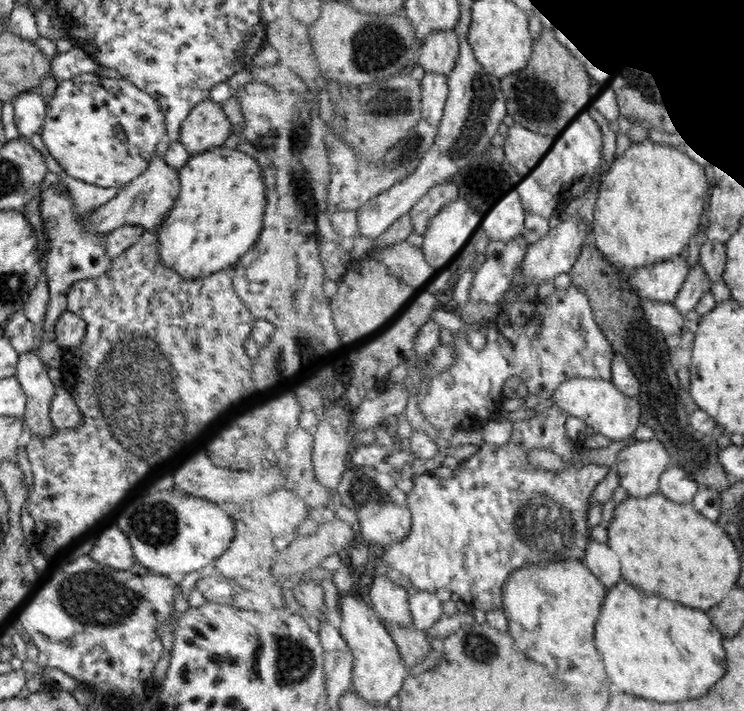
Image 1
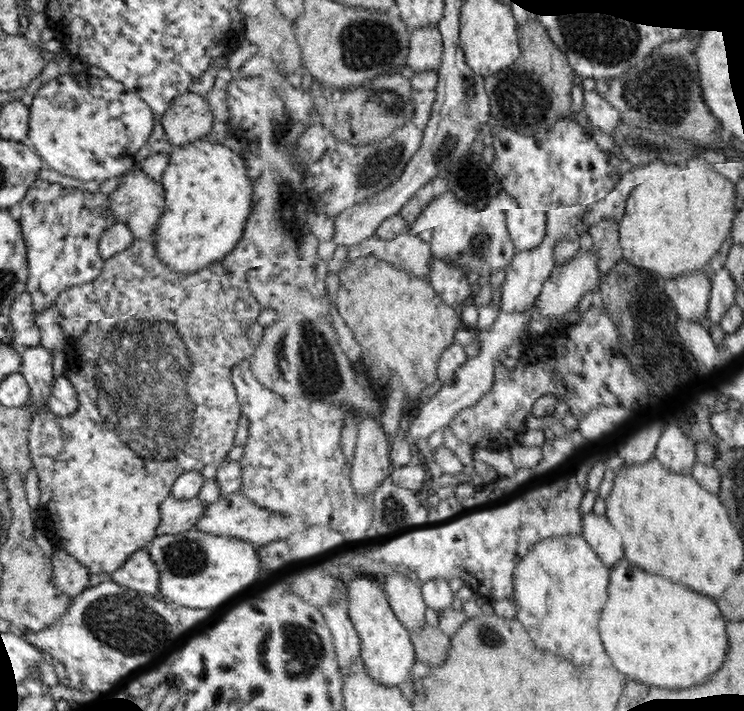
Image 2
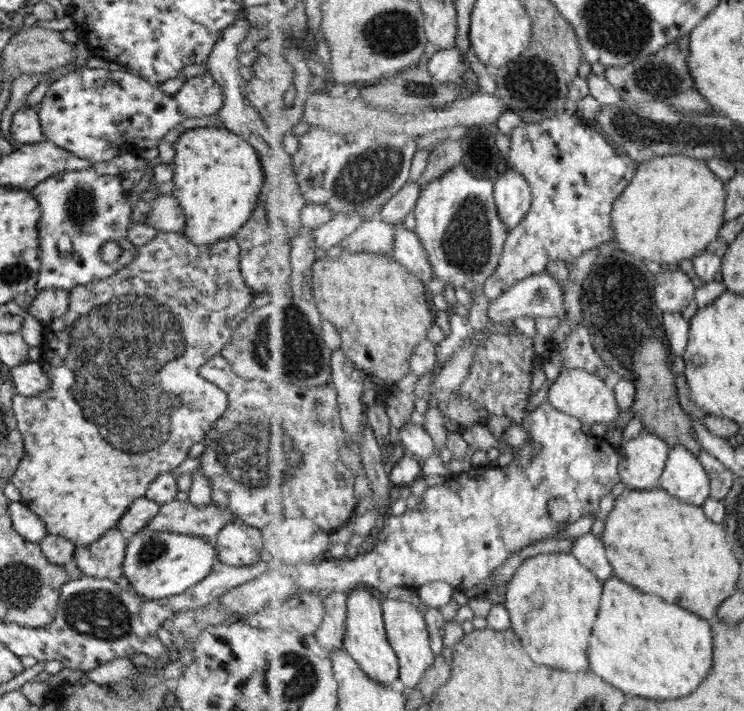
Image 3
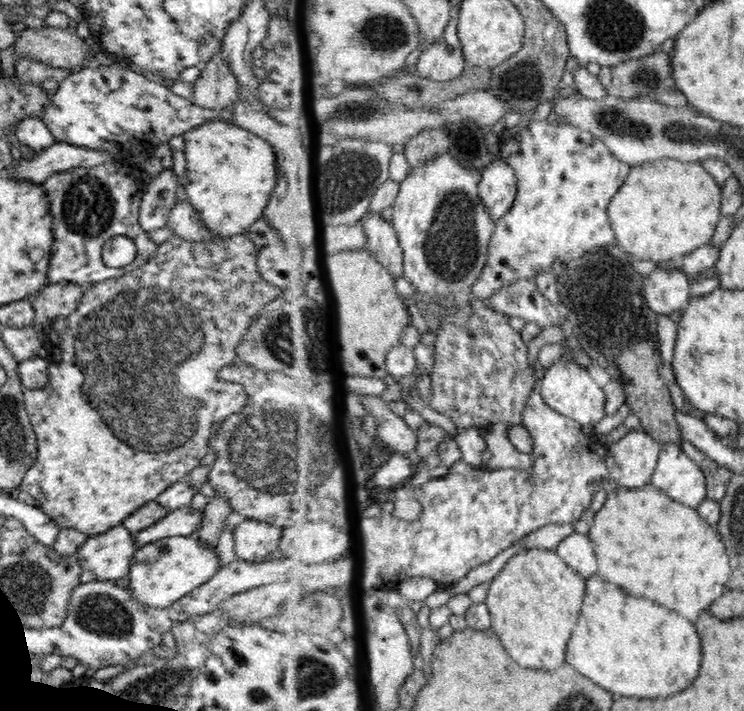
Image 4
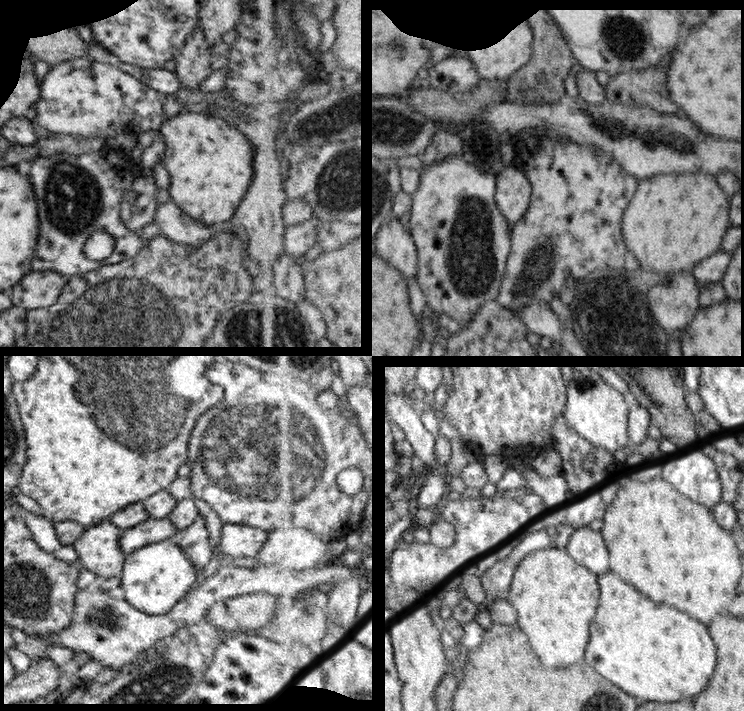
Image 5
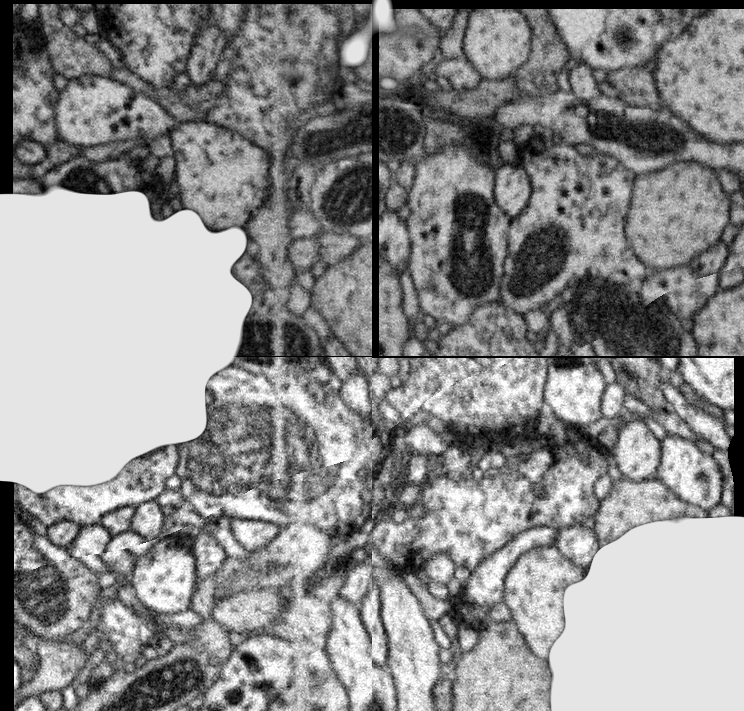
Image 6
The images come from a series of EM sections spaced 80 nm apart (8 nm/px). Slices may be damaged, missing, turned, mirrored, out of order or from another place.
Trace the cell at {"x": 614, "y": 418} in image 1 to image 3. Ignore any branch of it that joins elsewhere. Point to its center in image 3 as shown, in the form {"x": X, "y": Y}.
{"x": 578, "y": 392}

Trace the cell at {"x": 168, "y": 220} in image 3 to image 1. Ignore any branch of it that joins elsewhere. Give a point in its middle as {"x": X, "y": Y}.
{"x": 146, "y": 201}

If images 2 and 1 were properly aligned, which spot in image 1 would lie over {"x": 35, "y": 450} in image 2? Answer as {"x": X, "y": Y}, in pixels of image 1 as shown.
{"x": 28, "y": 456}

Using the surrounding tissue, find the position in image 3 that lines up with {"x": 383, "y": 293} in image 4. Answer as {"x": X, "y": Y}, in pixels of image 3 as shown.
{"x": 404, "y": 292}

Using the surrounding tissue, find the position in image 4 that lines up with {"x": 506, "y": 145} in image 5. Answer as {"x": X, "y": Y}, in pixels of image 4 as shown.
{"x": 495, "y": 134}

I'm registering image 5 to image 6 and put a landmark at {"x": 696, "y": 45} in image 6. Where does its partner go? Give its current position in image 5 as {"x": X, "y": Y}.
{"x": 698, "y": 45}

